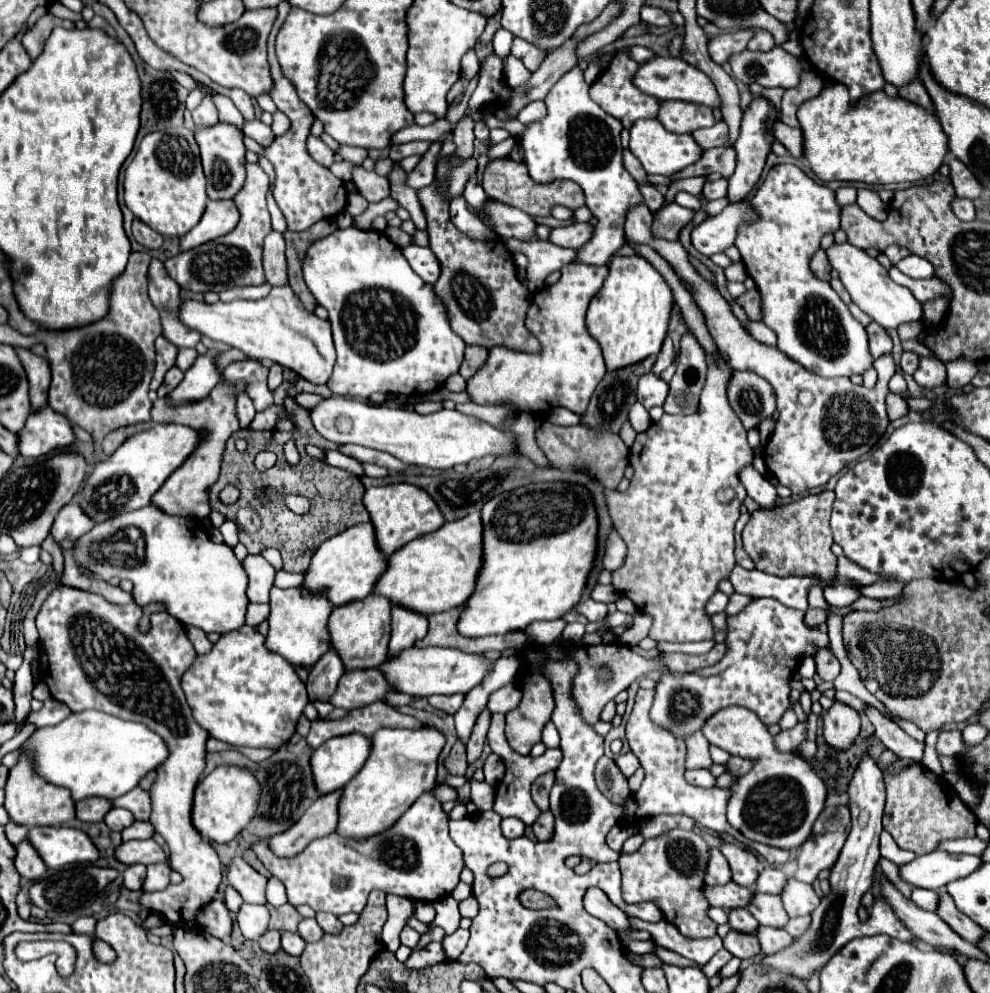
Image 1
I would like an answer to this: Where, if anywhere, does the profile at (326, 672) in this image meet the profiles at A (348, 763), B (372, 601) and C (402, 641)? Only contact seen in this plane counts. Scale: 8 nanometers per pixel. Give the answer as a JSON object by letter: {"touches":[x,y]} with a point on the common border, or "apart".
{"A":"apart","B":{"touches":[340,657]},"C":"apart"}

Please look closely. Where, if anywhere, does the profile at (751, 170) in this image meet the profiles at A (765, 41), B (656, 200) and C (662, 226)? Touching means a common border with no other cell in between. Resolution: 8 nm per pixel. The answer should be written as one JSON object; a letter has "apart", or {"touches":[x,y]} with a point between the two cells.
{"A":"apart","B":"apart","C":"apart"}

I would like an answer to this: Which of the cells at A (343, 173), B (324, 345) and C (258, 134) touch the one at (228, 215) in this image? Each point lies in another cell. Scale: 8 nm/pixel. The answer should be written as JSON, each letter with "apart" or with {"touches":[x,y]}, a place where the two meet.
{"A":"apart","B":"apart","C":"apart"}

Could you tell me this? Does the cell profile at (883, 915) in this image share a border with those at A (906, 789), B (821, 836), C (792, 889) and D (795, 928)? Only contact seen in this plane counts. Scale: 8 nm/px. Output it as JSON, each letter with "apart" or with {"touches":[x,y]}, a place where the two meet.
{"A":{"touches":[884,790]},"B":{"touches":[847,834]},"C":{"touches":[817,906]},"D":{"touches":[806,929]}}

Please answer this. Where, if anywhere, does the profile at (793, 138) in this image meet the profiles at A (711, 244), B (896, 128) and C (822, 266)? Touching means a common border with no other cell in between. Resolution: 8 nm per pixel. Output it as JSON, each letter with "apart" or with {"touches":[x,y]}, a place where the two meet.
{"A":"apart","B":{"touches":[802,140]},"C":"apart"}

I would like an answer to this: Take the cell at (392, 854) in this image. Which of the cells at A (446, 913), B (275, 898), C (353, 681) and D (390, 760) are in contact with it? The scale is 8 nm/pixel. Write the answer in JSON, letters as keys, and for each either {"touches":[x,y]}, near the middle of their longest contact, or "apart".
{"A":{"touches":[441,898]},"B":{"touches":[282,886]},"C":"apart","D":{"touches":[388,827]}}

